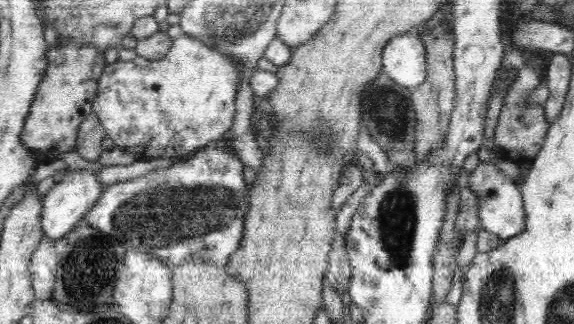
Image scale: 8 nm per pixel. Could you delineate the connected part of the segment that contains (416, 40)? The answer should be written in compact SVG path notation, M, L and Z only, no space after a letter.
M415 31L390 37L381 56L382 71L404 87L420 86L427 77L424 43Z

